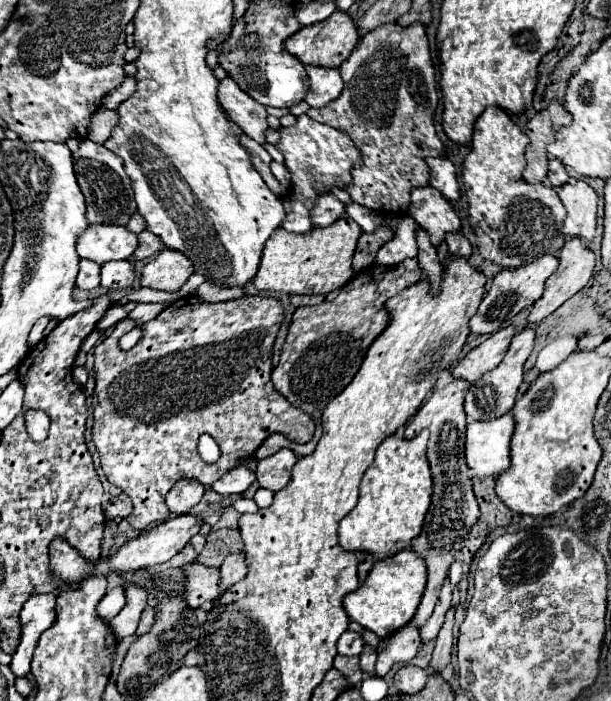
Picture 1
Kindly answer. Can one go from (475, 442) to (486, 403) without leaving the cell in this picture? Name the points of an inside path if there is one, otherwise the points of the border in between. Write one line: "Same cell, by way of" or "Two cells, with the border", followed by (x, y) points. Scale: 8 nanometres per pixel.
Two cells, with the border (467, 424), (470, 424), (474, 421), (493, 421), (498, 417), (502, 417), (502, 415), (506, 415), (506, 413), (511, 413)

